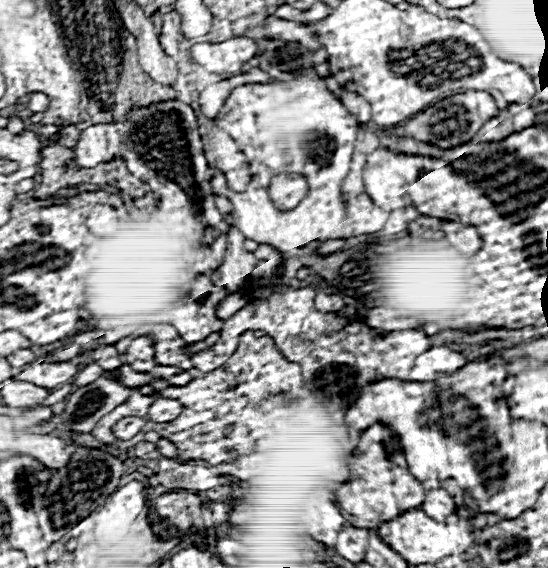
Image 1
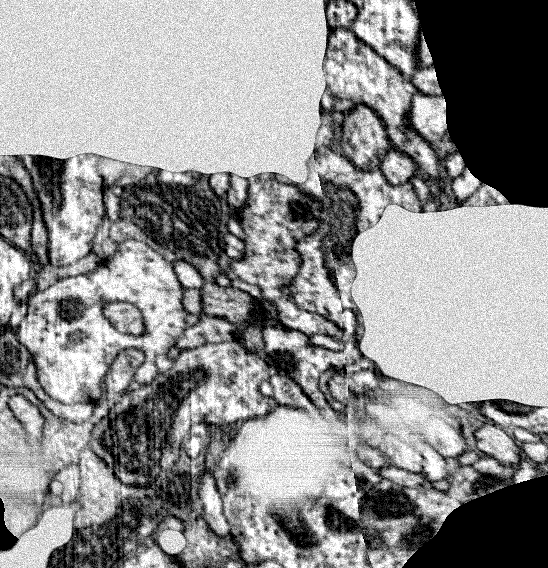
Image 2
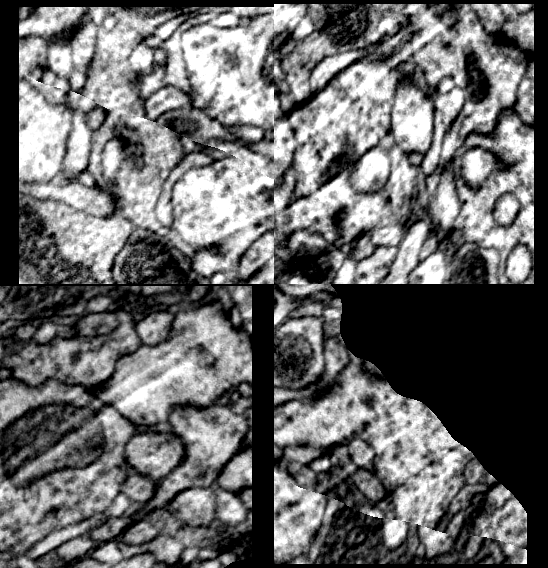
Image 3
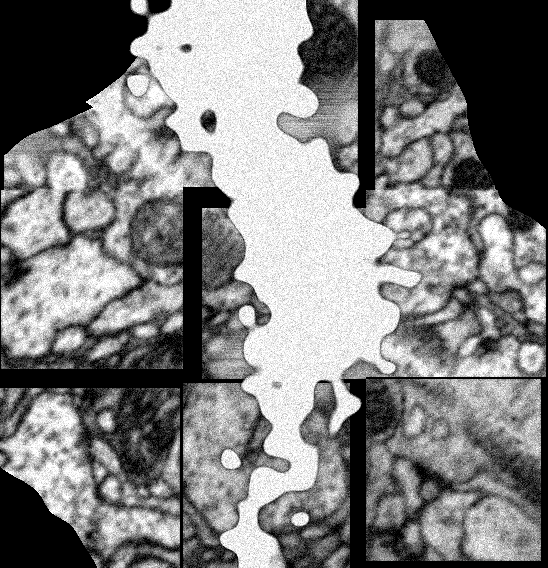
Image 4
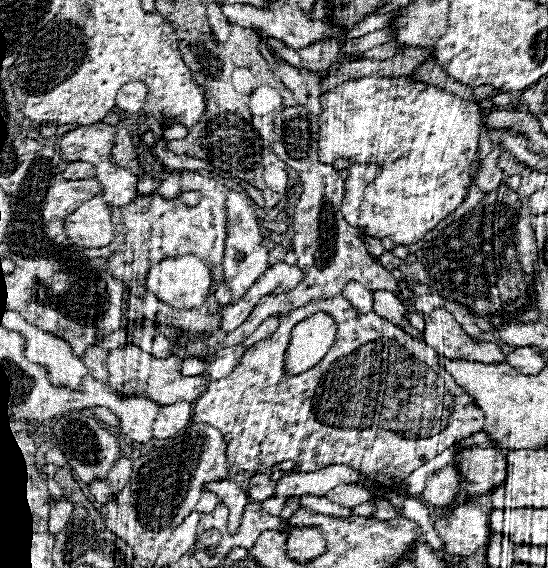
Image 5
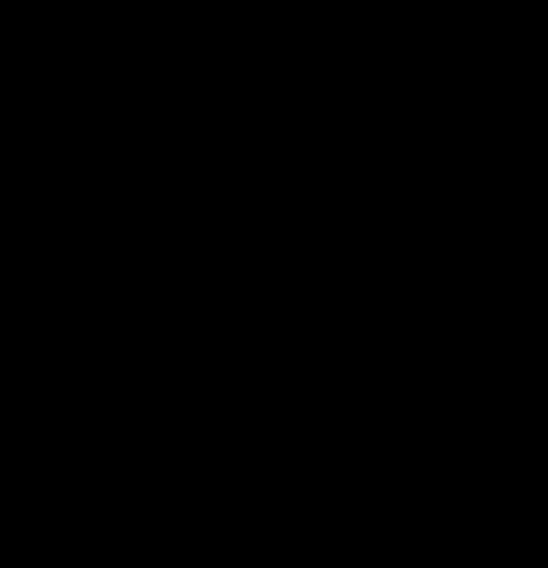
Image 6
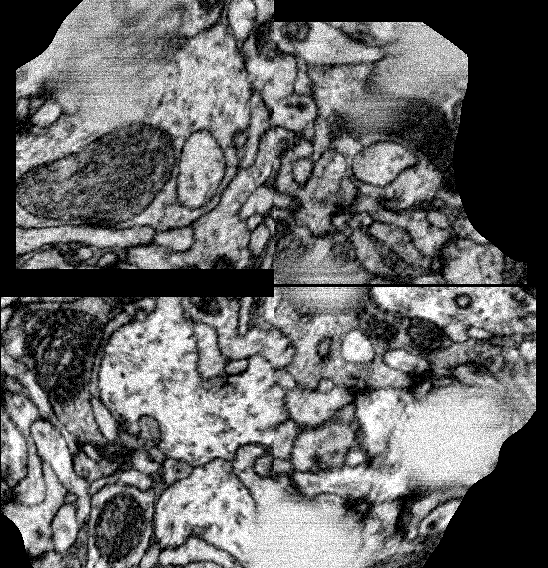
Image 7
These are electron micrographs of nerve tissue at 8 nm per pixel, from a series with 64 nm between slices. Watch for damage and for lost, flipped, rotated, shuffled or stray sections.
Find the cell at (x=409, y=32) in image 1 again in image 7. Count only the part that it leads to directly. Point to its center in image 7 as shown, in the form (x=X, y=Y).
(x=212, y=503)

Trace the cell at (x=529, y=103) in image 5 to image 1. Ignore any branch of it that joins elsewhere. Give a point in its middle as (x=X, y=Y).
(x=458, y=119)

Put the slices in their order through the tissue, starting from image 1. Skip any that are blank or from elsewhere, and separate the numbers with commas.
1, 2, 3, 4, 5, 7

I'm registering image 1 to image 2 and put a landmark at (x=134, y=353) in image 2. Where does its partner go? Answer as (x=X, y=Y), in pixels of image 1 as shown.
(x=241, y=180)

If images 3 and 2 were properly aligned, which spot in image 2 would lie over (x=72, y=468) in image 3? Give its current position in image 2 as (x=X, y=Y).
(x=366, y=215)

